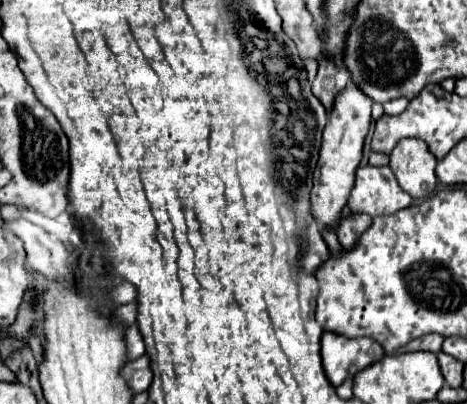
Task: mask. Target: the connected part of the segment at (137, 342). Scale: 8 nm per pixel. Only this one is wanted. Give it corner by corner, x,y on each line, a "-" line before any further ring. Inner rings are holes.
136,323
130,325
128,331
126,331
126,347
128,347
128,359
130,361
134,361
136,357
144,355
144,351
146,351
142,335
140,335
140,329
136,327

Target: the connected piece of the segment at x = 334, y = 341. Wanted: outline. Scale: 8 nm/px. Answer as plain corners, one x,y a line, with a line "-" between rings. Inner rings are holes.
326,331
322,335
322,361
324,371
334,387
342,385
346,377
354,377
374,361
384,357
382,345
370,337
342,337

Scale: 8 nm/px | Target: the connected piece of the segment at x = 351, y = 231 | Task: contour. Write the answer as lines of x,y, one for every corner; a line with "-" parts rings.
354,213
352,217
342,217
338,225
338,241
342,243
342,247
352,249
354,241
358,241
358,237
370,227
370,221
372,221
370,215
360,213

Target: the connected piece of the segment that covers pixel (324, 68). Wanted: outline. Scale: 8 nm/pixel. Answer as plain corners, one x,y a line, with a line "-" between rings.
318,57
318,75
312,83
312,93
320,99
326,111
332,109
334,97
350,85
350,73
344,65
334,65
334,61
326,61
326,57

